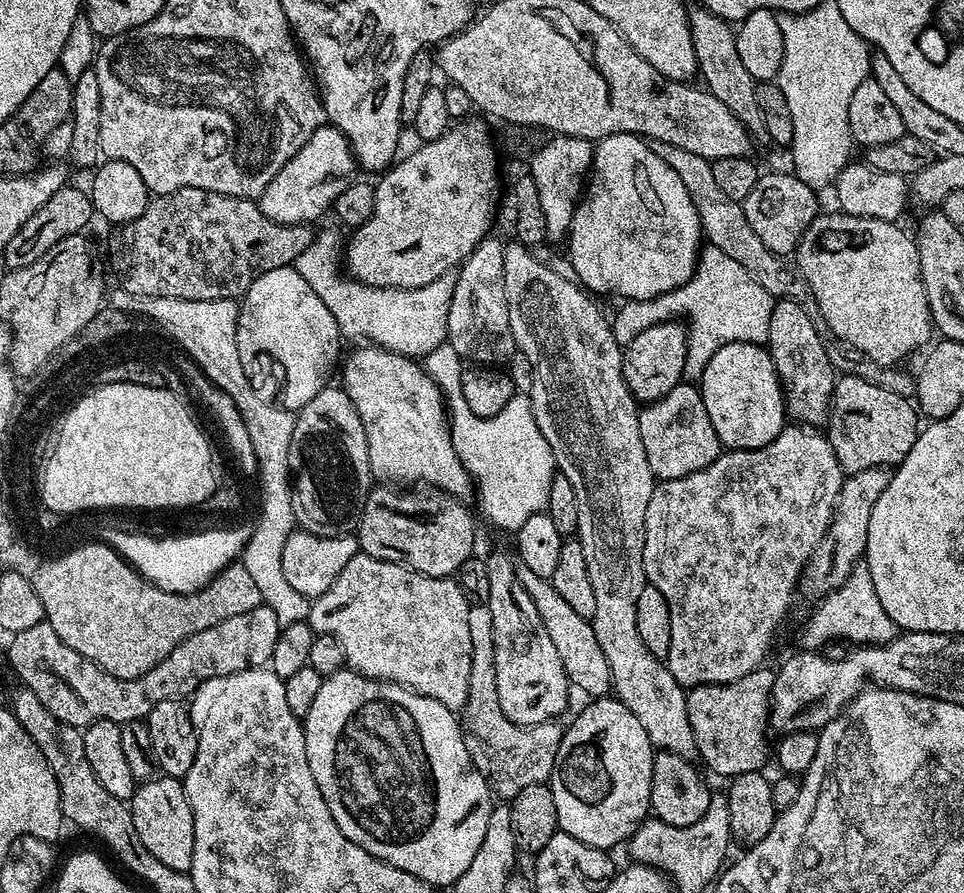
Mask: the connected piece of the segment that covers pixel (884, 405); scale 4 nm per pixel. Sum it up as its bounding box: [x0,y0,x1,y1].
[826,376,922,473]

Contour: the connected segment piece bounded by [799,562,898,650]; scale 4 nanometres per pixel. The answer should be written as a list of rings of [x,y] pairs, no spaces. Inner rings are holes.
[[[864,562],[856,564],[842,586],[833,588],[813,608],[816,609],[812,617],[800,632],[799,647],[804,650],[823,649],[823,644],[831,640],[849,640],[852,646],[883,646],[898,635],[894,618],[882,610],[882,602],[878,602],[878,594],[874,594],[874,578],[870,578],[870,570]]]

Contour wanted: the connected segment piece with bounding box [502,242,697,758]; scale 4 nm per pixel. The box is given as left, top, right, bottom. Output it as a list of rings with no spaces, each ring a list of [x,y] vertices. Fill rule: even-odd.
[[[510,242],[504,244],[504,257],[502,258],[502,278],[506,286],[506,306],[510,310],[510,330],[514,334],[519,355],[525,356],[530,361],[532,371],[532,385],[526,395],[532,400],[534,410],[534,422],[538,422],[538,430],[542,430],[542,438],[550,442],[550,450],[556,459],[556,467],[559,475],[570,478],[570,483],[574,486],[574,494],[578,497],[578,526],[576,536],[582,546],[582,554],[586,554],[586,570],[590,574],[590,586],[594,586],[594,614],[591,621],[594,626],[594,634],[598,638],[598,646],[602,646],[602,654],[606,654],[606,663],[610,666],[610,678],[612,679],[612,692],[615,699],[622,701],[626,710],[642,722],[642,727],[646,729],[646,734],[650,738],[653,749],[673,752],[679,756],[689,758],[697,755],[696,739],[694,730],[690,730],[690,714],[686,710],[688,701],[686,689],[681,686],[670,674],[667,663],[660,660],[642,643],[642,638],[638,635],[638,597],[642,595],[642,590],[646,583],[644,578],[644,563],[642,562],[642,550],[644,549],[644,535],[646,534],[646,506],[650,502],[650,494],[656,489],[658,483],[650,470],[650,462],[646,462],[646,450],[642,447],[642,432],[640,430],[640,413],[638,411],[638,401],[632,397],[630,390],[624,381],[622,374],[622,358],[624,353],[622,346],[614,338],[612,325],[609,317],[604,317],[604,312],[595,304],[593,297],[575,279],[567,280],[540,260],[539,255],[532,256],[533,249],[527,244]]]

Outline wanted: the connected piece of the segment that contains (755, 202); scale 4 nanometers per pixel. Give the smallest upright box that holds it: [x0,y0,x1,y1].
[742,171,818,257]

